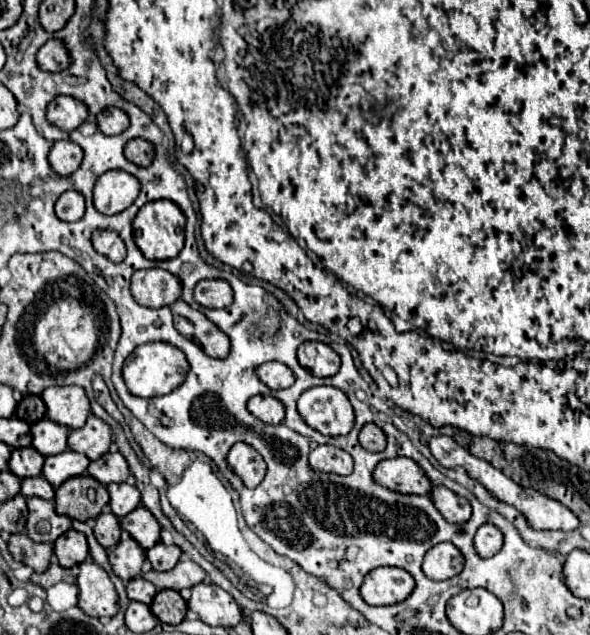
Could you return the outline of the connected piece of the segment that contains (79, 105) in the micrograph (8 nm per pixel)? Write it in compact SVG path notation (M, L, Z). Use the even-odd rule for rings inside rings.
M59 95L47 107L47 119L65 131L77 129L81 123L87 121L87 117L89 117L87 105L69 95Z

